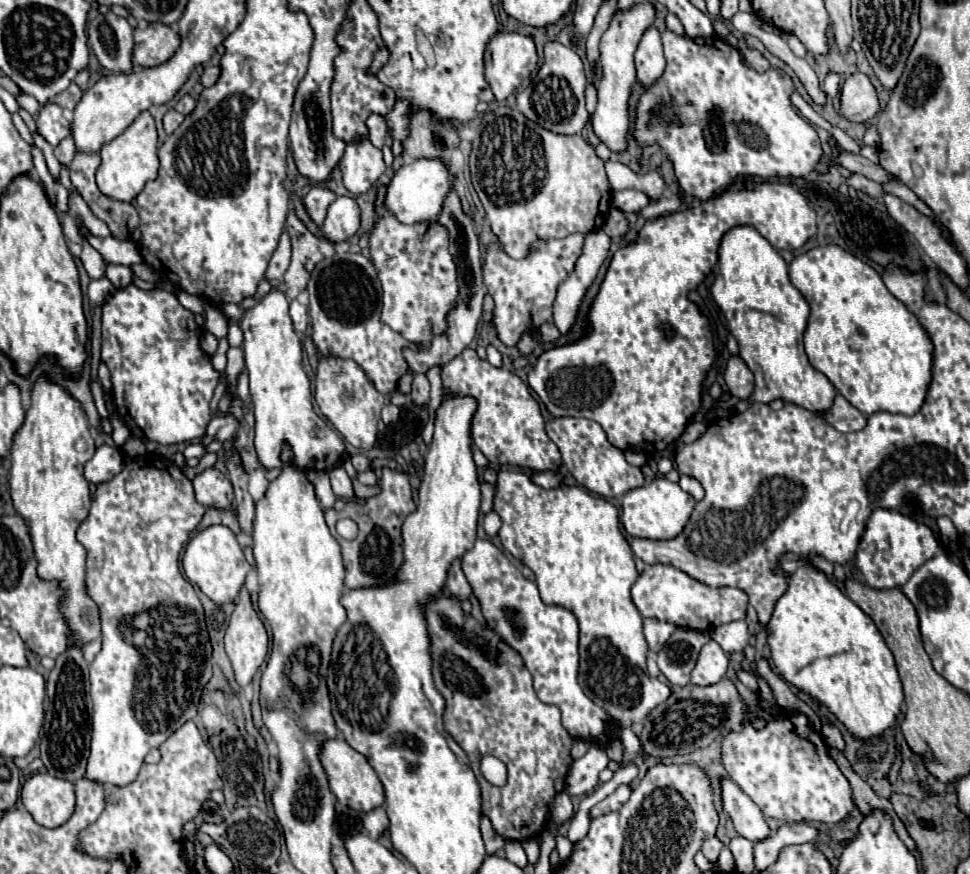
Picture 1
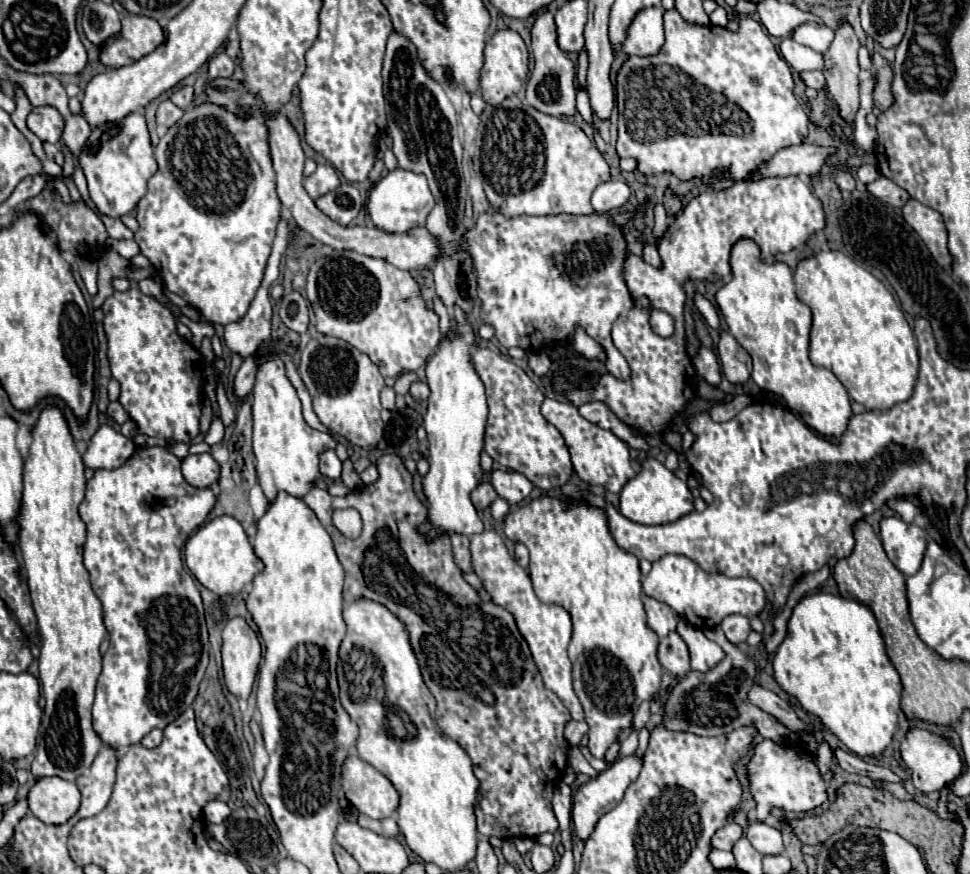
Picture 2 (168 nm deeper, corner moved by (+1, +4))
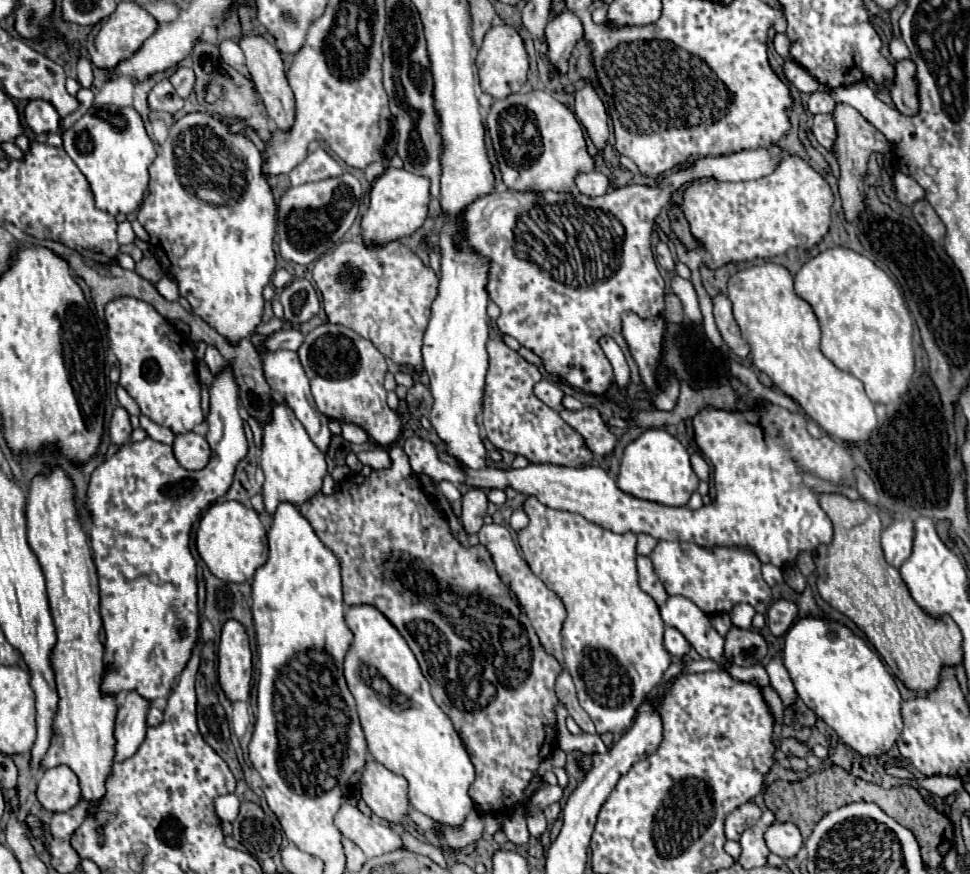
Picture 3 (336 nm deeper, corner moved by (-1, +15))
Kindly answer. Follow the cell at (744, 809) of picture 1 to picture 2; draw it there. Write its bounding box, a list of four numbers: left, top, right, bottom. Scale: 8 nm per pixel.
[746,822,784,856]

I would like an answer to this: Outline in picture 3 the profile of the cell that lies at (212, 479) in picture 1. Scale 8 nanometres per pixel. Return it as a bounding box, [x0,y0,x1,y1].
[174,433,210,471]

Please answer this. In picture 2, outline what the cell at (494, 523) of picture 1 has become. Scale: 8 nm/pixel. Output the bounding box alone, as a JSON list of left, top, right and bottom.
[492,498,510,520]

